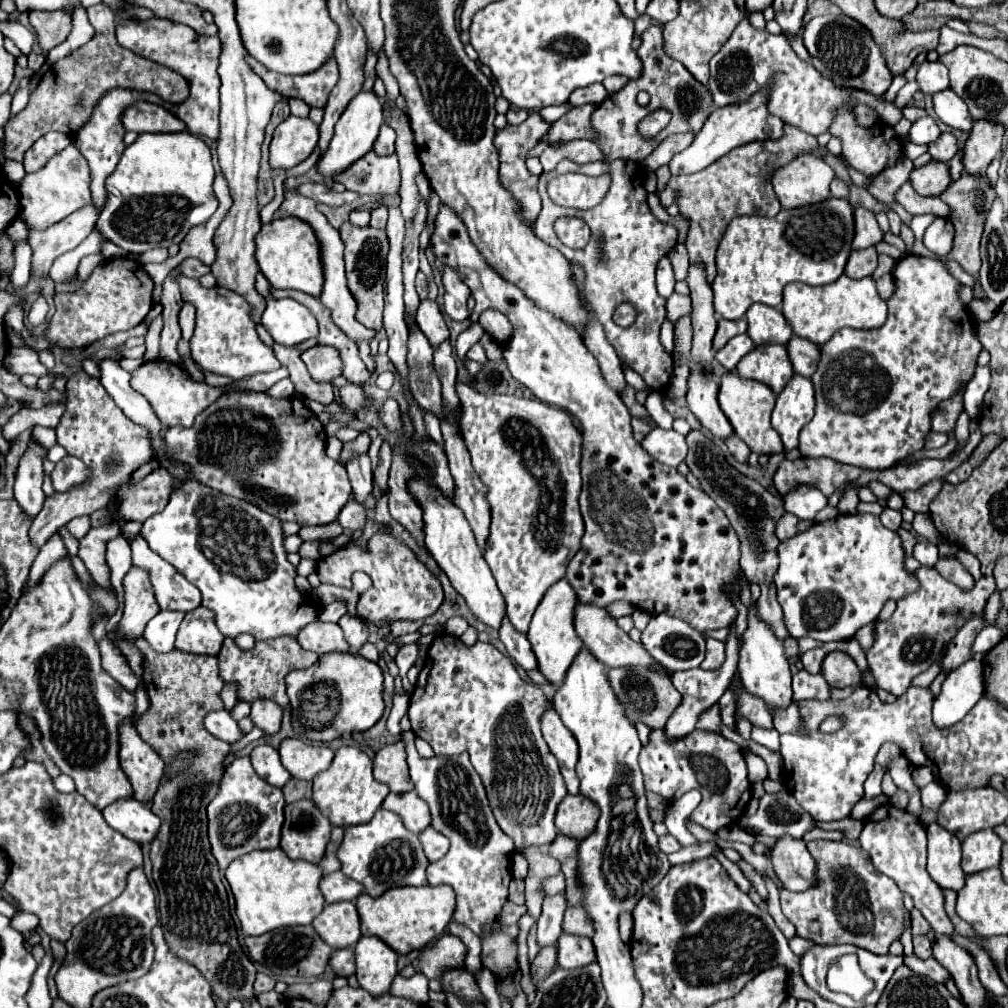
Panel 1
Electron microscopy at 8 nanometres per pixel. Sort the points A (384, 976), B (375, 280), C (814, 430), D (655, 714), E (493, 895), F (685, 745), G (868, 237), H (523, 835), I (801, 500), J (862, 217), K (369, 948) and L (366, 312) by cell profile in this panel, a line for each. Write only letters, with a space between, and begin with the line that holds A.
A K
B L
C
D
E
F
G J
H
I

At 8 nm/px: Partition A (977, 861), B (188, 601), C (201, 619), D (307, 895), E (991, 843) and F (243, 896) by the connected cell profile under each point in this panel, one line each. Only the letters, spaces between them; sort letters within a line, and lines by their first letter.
A E
B
C
D F

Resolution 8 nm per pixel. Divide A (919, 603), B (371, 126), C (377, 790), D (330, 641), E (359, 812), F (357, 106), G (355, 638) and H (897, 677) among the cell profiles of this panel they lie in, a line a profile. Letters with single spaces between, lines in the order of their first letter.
A H
B F
C E
D
G

